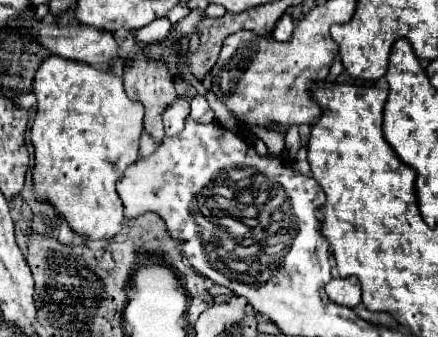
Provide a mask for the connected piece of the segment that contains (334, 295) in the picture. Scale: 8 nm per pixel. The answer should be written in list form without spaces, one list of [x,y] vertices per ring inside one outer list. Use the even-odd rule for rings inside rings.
[[[356,277],[332,279],[330,283],[326,283],[326,293],[334,303],[344,307],[356,307],[362,301],[362,291]]]

